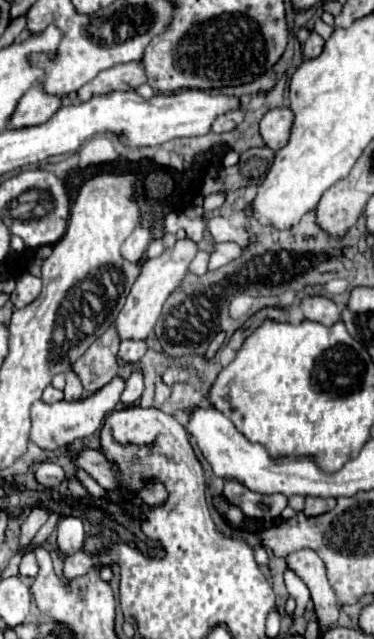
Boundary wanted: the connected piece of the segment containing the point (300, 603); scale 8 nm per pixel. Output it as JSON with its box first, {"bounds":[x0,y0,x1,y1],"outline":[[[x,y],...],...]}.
{"bounds":[284,570,310,616],"outline":[[[286,570],[284,580],[286,580],[286,588],[288,588],[290,596],[296,600],[296,610],[294,610],[294,614],[296,614],[296,616],[302,616],[302,614],[304,614],[304,608],[306,608],[306,604],[308,604],[308,600],[310,600],[310,592],[308,592],[306,584],[304,584],[292,570]]]}

